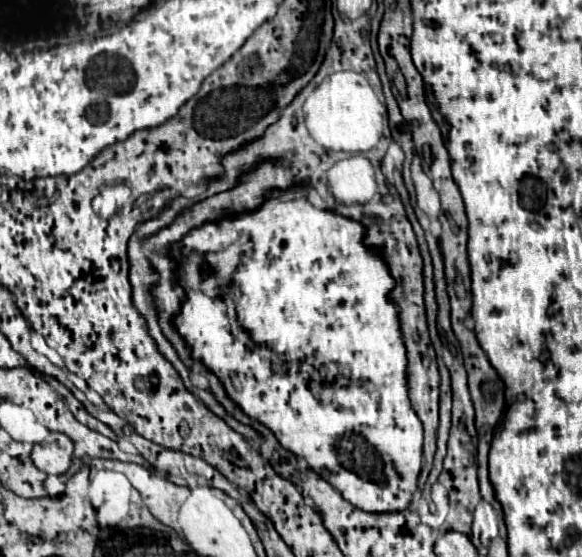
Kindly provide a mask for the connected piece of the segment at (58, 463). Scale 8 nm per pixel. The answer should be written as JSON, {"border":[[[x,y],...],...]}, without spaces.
{"border":[[[49,433],[41,443],[33,445],[31,459],[43,473],[61,475],[69,469],[73,459],[73,443],[63,433]]]}

